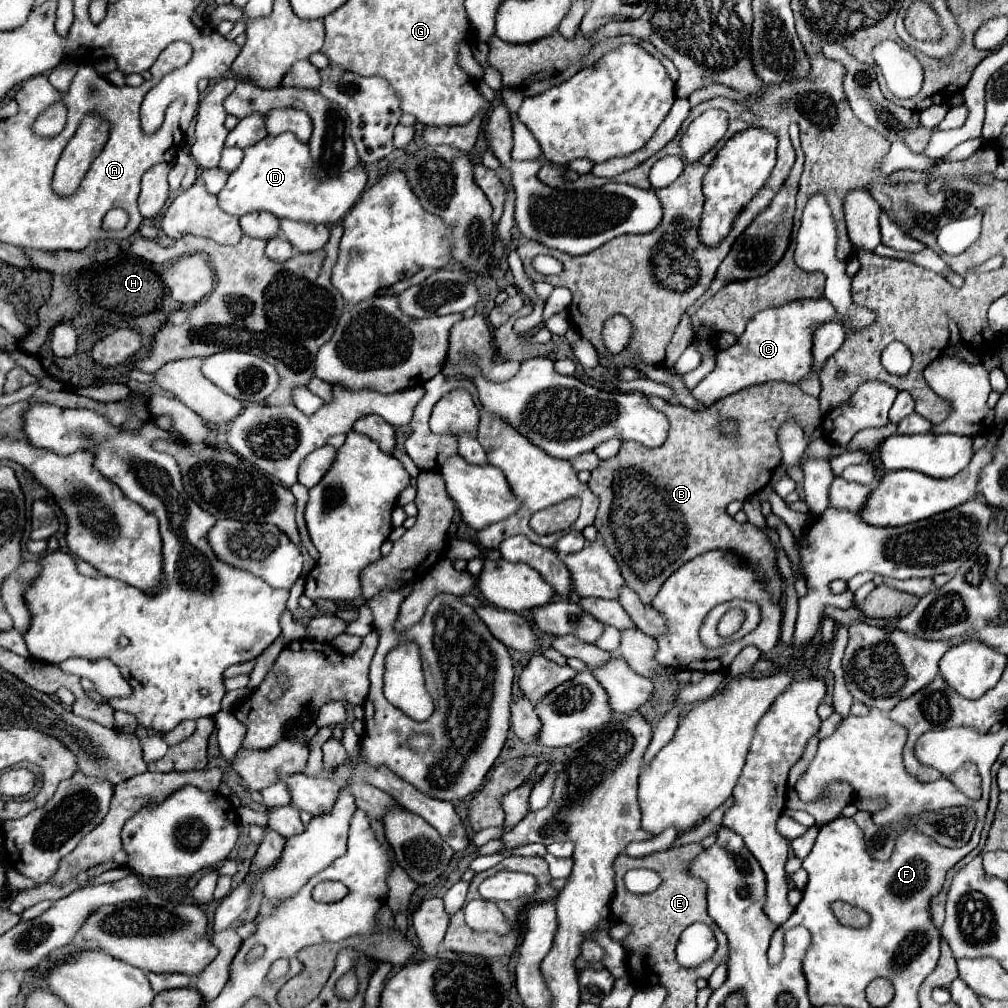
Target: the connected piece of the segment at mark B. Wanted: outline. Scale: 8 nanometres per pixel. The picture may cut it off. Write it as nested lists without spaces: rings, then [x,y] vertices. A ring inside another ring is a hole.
[[[771,380],[765,384],[743,388],[741,392],[723,398],[701,412],[689,410],[681,404],[669,404],[661,398],[649,398],[649,402],[671,422],[665,444],[659,448],[645,448],[637,442],[623,442],[619,454],[611,460],[603,460],[603,464],[593,470],[589,480],[591,492],[601,498],[595,526],[599,530],[599,536],[605,540],[607,548],[615,556],[627,586],[635,590],[645,604],[649,604],[657,596],[663,582],[685,562],[709,550],[731,550],[747,560],[747,564],[757,572],[757,578],[763,582],[765,590],[771,592],[771,600],[779,602],[781,576],[777,570],[775,544],[769,540],[763,528],[757,528],[753,524],[737,524],[727,514],[727,504],[731,500],[745,500],[759,488],[767,486],[773,470],[781,462],[781,448],[777,440],[781,424],[795,422],[801,428],[817,428],[821,424],[819,400],[803,394],[797,384]],[[721,420],[735,420],[737,434],[723,434]]]

